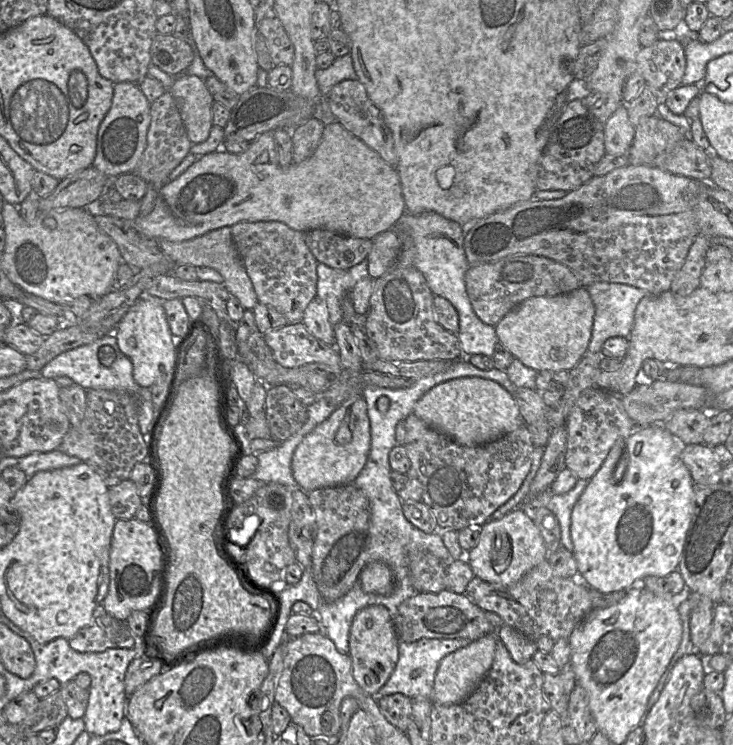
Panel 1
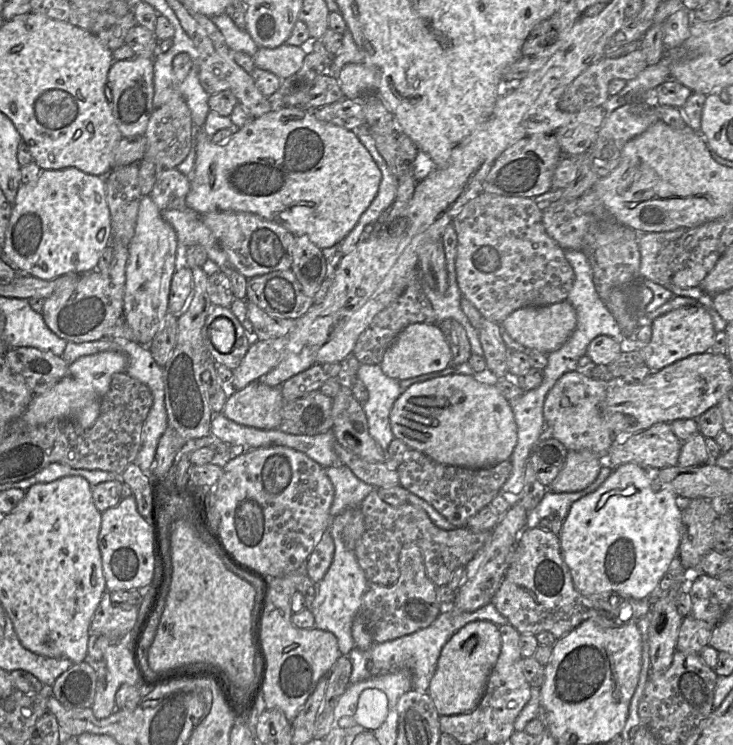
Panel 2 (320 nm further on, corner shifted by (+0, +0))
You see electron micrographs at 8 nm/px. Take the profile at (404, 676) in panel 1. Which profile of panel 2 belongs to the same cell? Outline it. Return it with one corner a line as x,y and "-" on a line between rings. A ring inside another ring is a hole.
491,602
474,612
461,612
454,609
452,605
441,605
440,615
427,628
394,640
374,643
366,651
360,650
355,646
347,656
352,664
350,684
387,673
409,671
412,679
412,689
419,692
428,691
443,646
459,629
475,620
490,621
497,626
509,624
508,620
498,612
495,605

